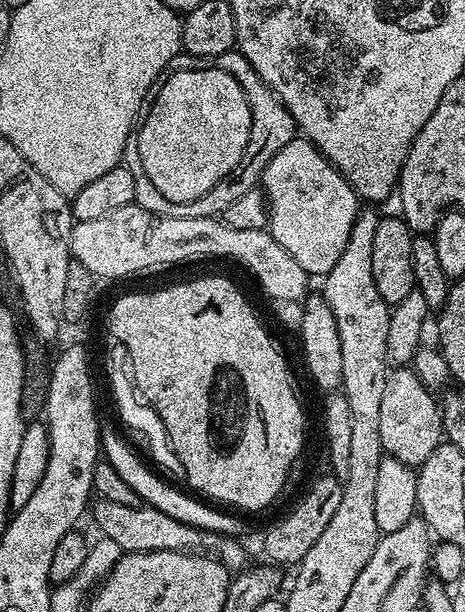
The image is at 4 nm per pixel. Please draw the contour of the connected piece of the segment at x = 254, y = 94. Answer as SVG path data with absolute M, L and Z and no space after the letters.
M239 51L218 55L214 59L214 65L238 81L238 86L245 93L246 103L250 107L252 122L250 123L249 142L246 143L241 161L208 194L185 205L175 205L169 199L164 199L155 190L153 183L150 183L137 153L137 142L132 139L125 140L122 164L128 168L130 175L134 175L135 204L140 205L146 211L157 213L163 217L216 217L223 215L226 207L230 207L230 203L234 203L234 199L238 199L238 195L257 188L270 159L274 159L274 155L278 155L278 151L282 151L282 147L286 147L286 143L290 143L297 136L298 130L290 111L286 111L286 107L280 102L279 95L270 87L266 87L266 83L262 83L258 71L254 71L254 67L250 67L250 63L246 63L246 59Z

